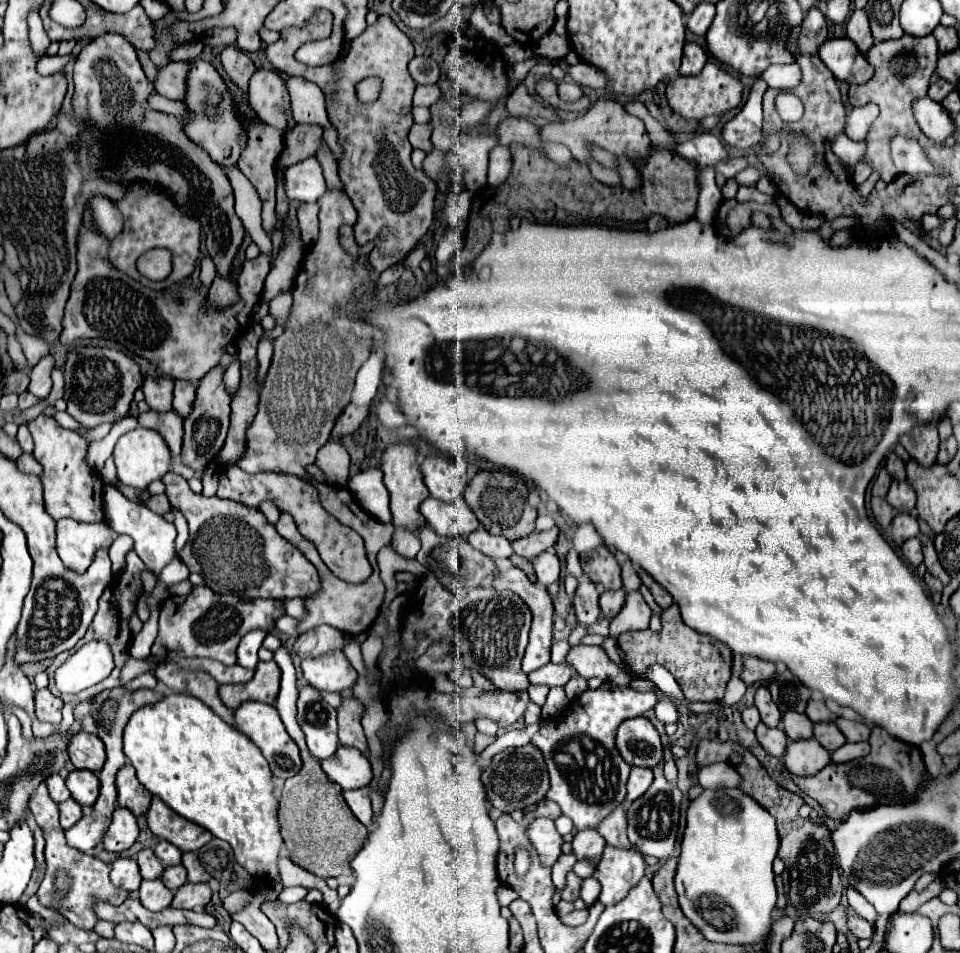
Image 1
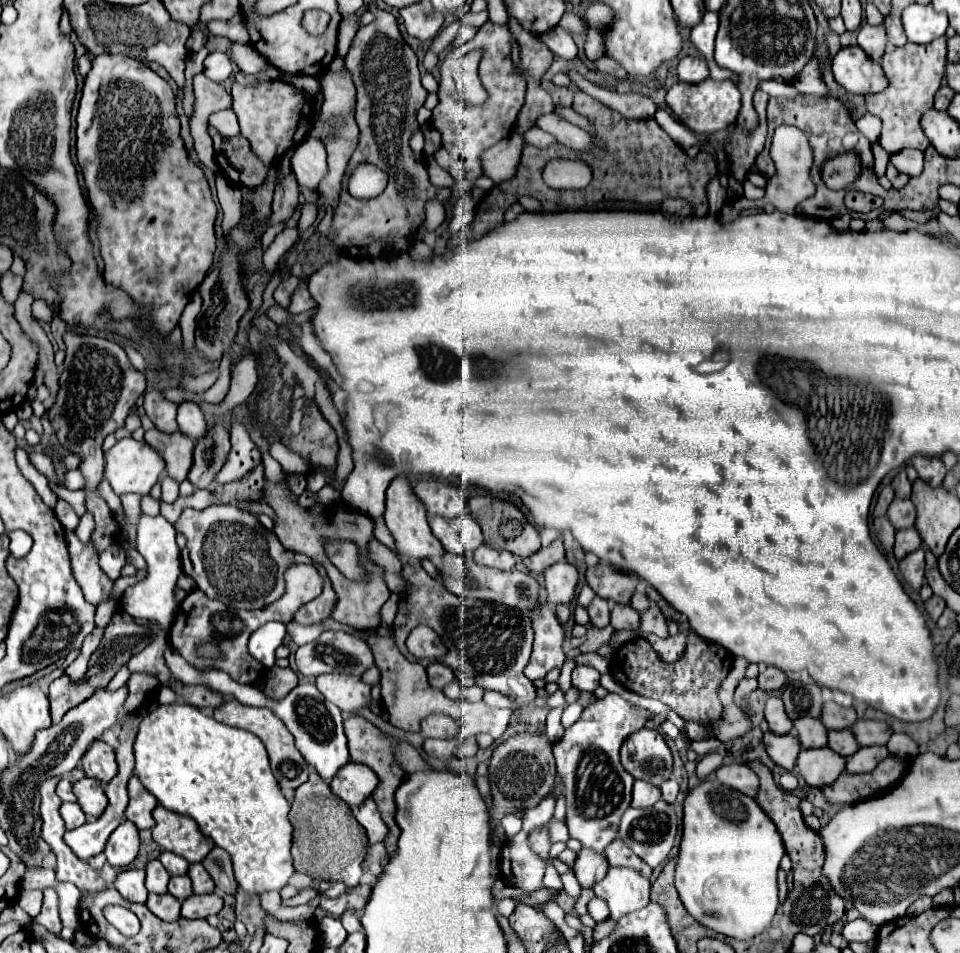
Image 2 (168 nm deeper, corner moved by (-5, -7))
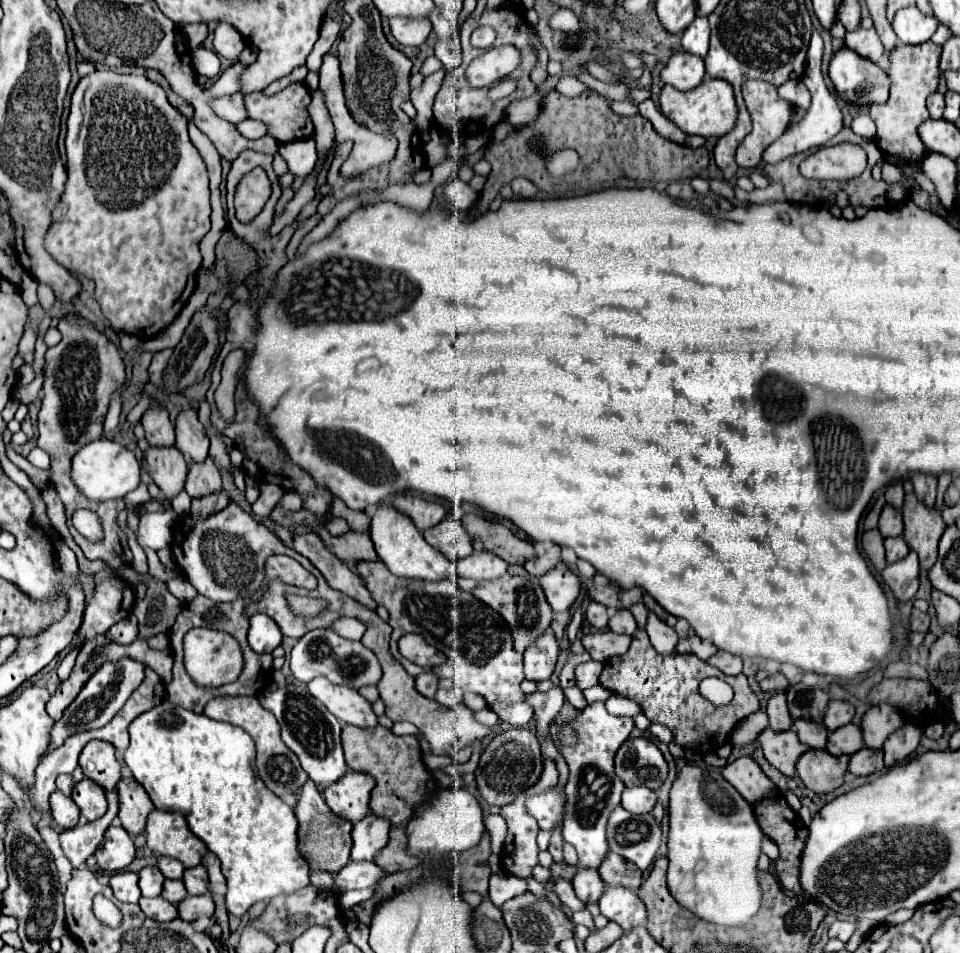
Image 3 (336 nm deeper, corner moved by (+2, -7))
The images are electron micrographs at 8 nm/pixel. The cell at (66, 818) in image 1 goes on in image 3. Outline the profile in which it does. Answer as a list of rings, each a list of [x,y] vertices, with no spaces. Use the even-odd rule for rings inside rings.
[[[58,789],[50,795],[50,811],[60,829],[76,827],[78,817],[80,817],[80,809],[76,807],[76,803],[64,793],[60,793]]]

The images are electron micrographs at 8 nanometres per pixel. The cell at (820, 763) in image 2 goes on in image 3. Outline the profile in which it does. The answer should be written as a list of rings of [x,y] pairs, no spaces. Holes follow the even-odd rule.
[[[810,749],[798,759],[798,765],[796,765],[798,769],[796,771],[798,771],[798,777],[802,779],[802,783],[808,789],[812,789],[814,793],[830,793],[830,791],[838,789],[844,783],[844,773],[848,771],[848,761],[850,761],[848,755],[834,757],[824,749]]]

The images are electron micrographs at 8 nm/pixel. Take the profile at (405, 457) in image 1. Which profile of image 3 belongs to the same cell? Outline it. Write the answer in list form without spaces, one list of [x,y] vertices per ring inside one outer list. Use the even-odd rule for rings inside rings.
[[[390,505],[378,507],[370,523],[370,537],[376,545],[378,557],[386,563],[390,573],[396,577],[442,581],[448,575],[450,561],[446,561],[446,557],[442,557],[442,553],[438,553],[436,549],[430,549],[430,545],[426,545],[424,537],[414,529],[414,525],[410,525],[410,521],[406,521],[406,517],[402,517],[402,513],[398,513]]]

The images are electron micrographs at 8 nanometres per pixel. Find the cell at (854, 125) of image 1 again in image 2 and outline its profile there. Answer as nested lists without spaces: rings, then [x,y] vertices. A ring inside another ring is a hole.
[[[865,113],[861,119],[857,119],[857,129],[871,141],[871,143],[877,143],[879,141],[879,135],[881,135],[881,119],[871,115],[871,113]]]

